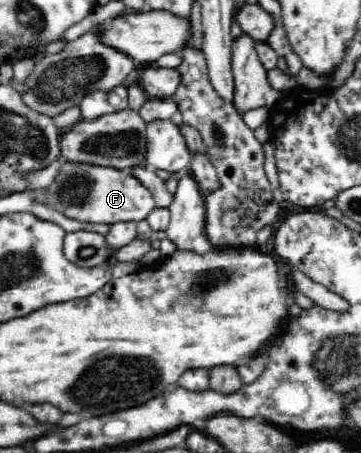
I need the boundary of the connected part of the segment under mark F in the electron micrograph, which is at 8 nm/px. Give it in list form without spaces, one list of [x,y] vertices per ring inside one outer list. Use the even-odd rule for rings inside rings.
[[[70,162],[63,164],[58,178],[44,188],[45,204],[68,218],[103,225],[137,223],[157,207],[152,193],[131,174],[129,168],[118,170]]]

